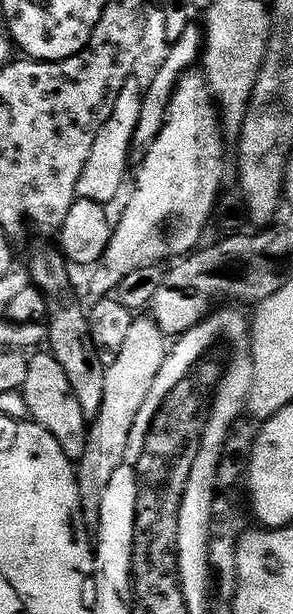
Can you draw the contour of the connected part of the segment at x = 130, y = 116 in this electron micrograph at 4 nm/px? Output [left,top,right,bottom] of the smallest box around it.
[76,75,144,205]

